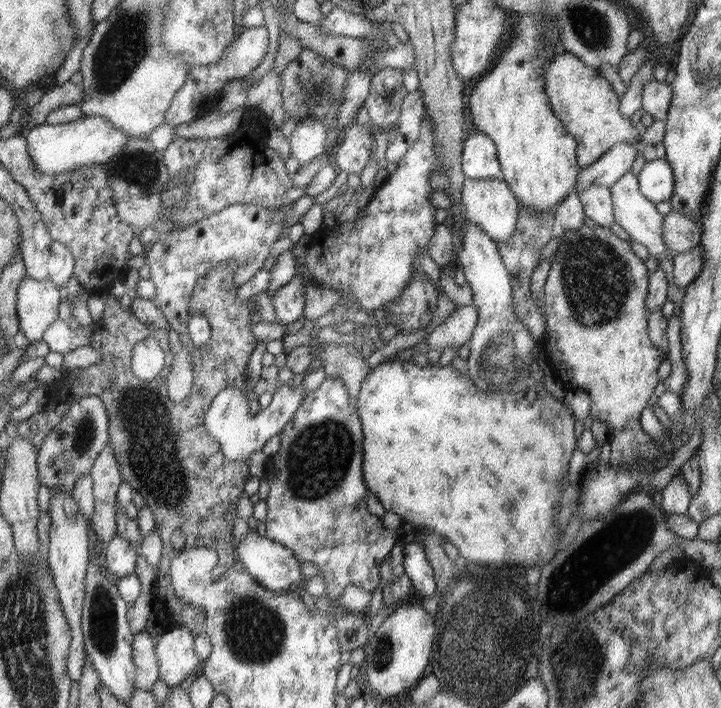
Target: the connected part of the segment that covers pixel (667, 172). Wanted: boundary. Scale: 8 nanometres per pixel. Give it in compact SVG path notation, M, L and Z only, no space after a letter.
M666 157L646 163L638 178L639 190L648 200L659 204L673 198L675 177L671 163Z

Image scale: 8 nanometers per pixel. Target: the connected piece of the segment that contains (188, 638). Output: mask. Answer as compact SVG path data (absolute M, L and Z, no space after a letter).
M186 627L172 628L162 632L155 642L158 679L169 688L200 671L202 660L195 652L195 636L190 631Z

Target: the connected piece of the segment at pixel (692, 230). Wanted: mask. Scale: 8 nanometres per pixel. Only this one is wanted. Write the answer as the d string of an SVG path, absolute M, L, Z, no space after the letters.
M678 212L663 216L665 244L675 253L684 253L700 247L701 224Z

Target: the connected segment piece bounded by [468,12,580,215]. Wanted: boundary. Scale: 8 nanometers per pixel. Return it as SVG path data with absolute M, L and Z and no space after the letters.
M516 14L516 26L512 42L504 52L500 52L496 66L482 76L468 100L469 114L477 130L489 136L498 149L499 164L503 172L502 180L511 187L511 192L519 200L519 205L527 207L538 215L552 213L559 205L577 190L580 178L578 164L578 141L567 131L566 126L553 112L544 88L544 65L556 57L558 43L562 43L562 34L556 22L548 14Z

